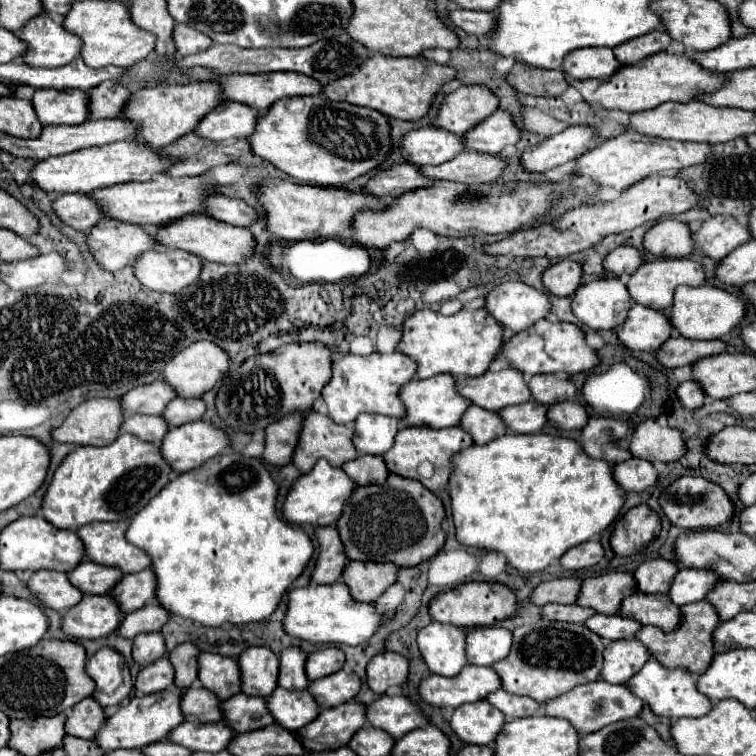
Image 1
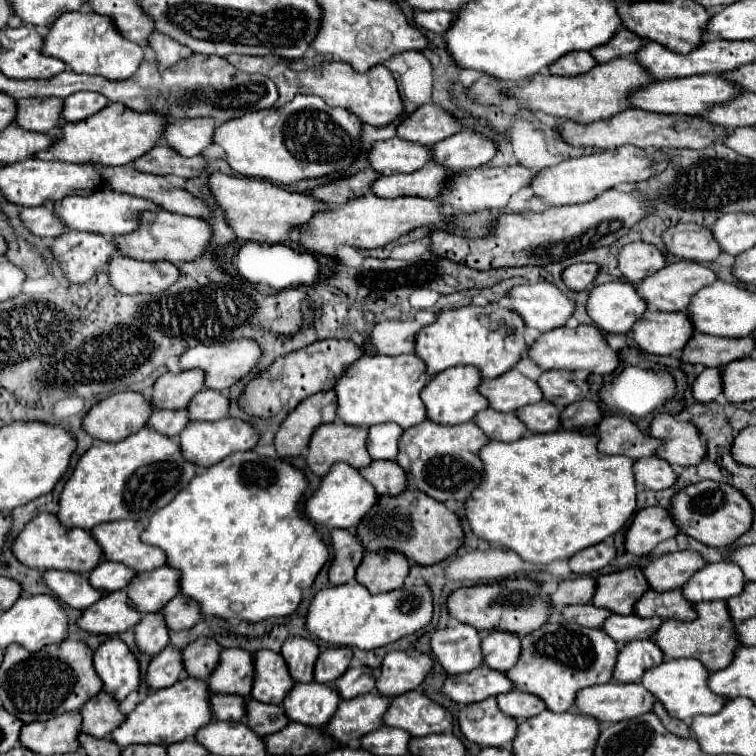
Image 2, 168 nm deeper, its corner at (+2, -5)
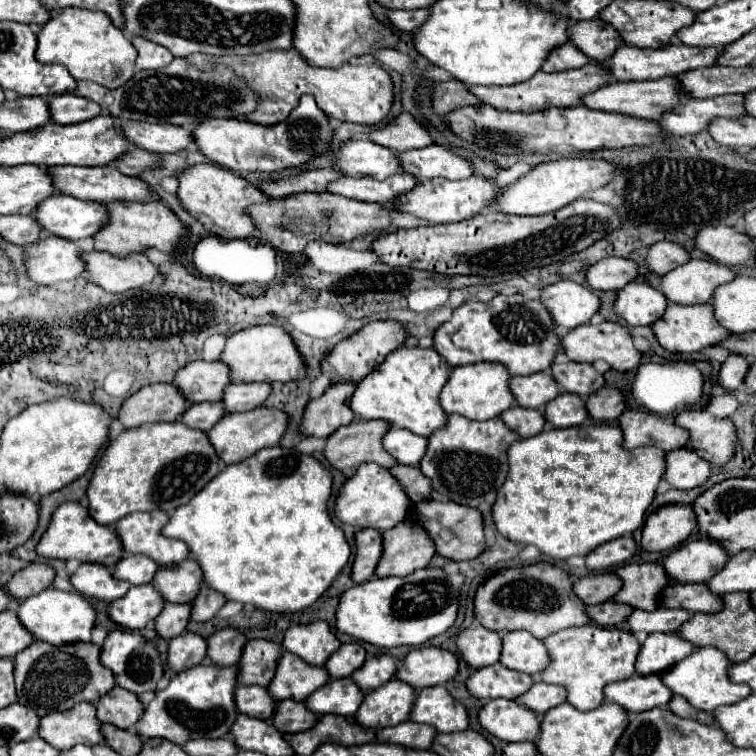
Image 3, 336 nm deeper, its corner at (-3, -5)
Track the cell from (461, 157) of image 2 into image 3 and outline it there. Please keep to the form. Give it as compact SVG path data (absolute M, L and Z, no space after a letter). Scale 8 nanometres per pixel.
M436 144L426 146L422 150L406 150L396 156L400 162L400 170L412 174L418 180L462 180L472 176L472 166L466 160Z

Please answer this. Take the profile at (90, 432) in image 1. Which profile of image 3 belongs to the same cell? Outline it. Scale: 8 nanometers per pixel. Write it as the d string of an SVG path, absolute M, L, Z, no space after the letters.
M148 384L130 396L118 412L124 428L136 428L148 422L172 422L184 414L188 400L174 384Z

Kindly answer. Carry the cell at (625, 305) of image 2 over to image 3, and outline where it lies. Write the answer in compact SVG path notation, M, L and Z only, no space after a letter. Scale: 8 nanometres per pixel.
M646 282L628 284L622 292L618 292L618 300L614 304L616 312L630 326L652 326L664 316L666 306L666 296Z

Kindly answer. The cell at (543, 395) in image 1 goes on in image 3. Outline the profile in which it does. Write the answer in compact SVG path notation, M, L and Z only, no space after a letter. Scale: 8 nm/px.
M561 348L558 349L553 362L556 364L552 366L552 376L562 390L588 398L590 394L594 394L604 386L604 376L592 364L569 361L565 352Z

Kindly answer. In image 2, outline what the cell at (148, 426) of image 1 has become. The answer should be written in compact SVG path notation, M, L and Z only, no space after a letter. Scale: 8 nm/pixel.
M155 410L147 420L147 426L167 438L175 438L187 422L189 418L185 410Z

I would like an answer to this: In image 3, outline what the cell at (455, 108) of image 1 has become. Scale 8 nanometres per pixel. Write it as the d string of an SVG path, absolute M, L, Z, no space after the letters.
M402 112L384 128L368 134L368 140L390 148L392 152L404 152L412 148L426 148L432 144L432 138L424 126L420 126L408 112Z

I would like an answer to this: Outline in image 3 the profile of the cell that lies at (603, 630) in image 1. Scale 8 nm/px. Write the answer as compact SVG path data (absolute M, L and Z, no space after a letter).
M660 606L652 612L646 610L634 610L630 618L626 620L630 632L634 634L652 634L652 632L676 632L686 620L690 620L692 614L682 608L666 608Z

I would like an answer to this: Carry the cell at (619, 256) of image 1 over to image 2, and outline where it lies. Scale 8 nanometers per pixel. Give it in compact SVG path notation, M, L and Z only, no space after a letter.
M631 242L619 250L619 270L634 287L663 266L665 256L651 244Z

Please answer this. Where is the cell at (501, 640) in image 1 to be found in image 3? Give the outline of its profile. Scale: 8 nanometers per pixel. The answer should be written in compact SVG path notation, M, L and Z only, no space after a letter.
M526 630L506 632L502 640L504 640L504 648L500 662L504 666L526 674L538 674L550 664L550 654L544 642L534 638L530 632Z

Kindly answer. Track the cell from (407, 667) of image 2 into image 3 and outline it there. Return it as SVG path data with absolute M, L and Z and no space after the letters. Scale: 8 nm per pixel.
M426 646L412 650L406 660L400 662L396 678L408 682L414 688L426 688L434 682L448 682L458 672L458 658L442 648Z

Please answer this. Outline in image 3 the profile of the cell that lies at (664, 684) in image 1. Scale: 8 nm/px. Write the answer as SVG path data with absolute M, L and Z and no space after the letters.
M704 646L704 648L696 648L688 658L684 658L682 662L678 662L676 666L672 666L664 676L664 684L668 684L668 688L674 694L684 696L694 708L698 710L716 710L718 706L724 704L734 704L746 696L752 694L752 688L748 688L746 684L734 684L728 678L728 668L730 662L726 658L726 654L714 646Z

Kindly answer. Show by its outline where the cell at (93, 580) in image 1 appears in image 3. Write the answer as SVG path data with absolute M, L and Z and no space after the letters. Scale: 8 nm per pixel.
M126 554L114 568L114 576L118 576L120 580L128 580L130 584L138 586L138 584L148 584L152 582L154 574L158 570L158 564L154 560L150 560L150 556L130 556Z

